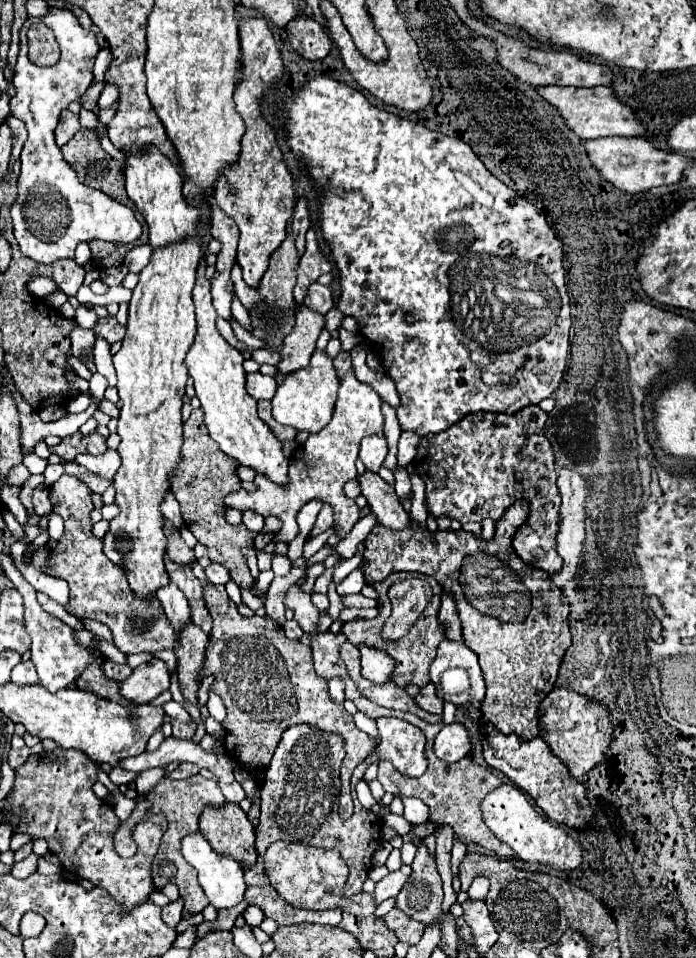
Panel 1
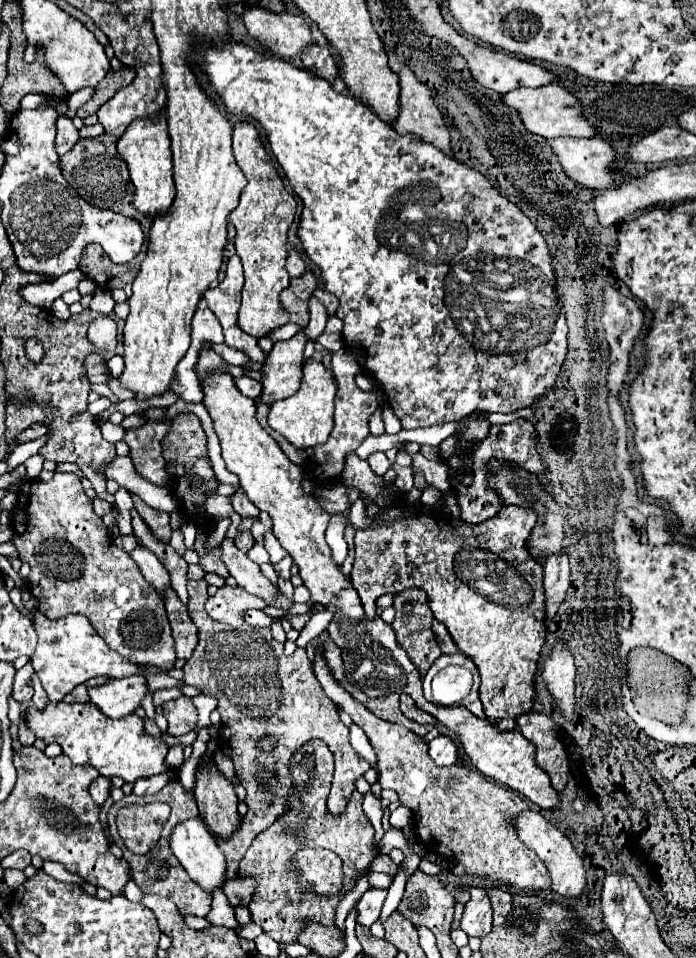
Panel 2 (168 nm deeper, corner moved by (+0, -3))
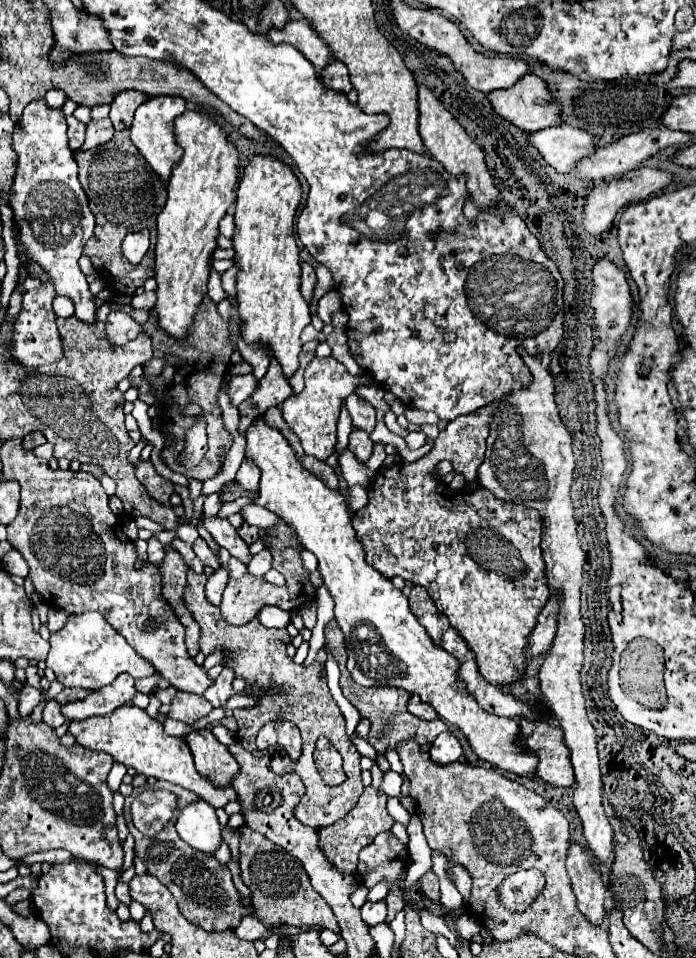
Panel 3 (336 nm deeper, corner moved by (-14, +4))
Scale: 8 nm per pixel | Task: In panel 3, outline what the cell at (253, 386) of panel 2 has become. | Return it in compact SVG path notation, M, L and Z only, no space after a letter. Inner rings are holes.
M252 374L246 376L236 376L228 382L228 396L230 396L230 404L232 406L240 406L256 388L258 380Z

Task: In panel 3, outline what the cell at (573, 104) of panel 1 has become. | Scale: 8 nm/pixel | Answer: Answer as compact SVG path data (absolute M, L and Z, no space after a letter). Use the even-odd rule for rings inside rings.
M524 74L524 78L520 78L514 86L492 90L486 96L488 96L494 112L500 118L518 126L524 132L536 132L536 130L560 124L560 106L556 102L552 102L552 96L548 94L546 84L534 74Z

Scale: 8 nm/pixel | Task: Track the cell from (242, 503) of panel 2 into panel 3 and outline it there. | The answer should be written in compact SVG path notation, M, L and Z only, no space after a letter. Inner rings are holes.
M248 458L242 460L240 468L238 468L238 474L236 474L236 482L250 490L250 492L256 492L258 490L258 482L260 482L260 470L254 462L248 462Z

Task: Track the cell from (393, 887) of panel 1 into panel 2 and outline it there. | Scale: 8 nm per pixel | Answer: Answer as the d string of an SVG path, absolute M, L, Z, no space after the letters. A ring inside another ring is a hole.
M370 889L362 895L362 901L358 903L358 923L370 927L378 917L382 903L388 895L388 889Z

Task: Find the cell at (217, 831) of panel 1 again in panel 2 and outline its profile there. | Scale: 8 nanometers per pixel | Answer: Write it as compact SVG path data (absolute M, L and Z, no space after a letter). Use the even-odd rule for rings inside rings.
M214 763L200 767L196 781L196 803L202 821L216 839L228 841L242 823L236 809L238 797L234 785L214 767Z

